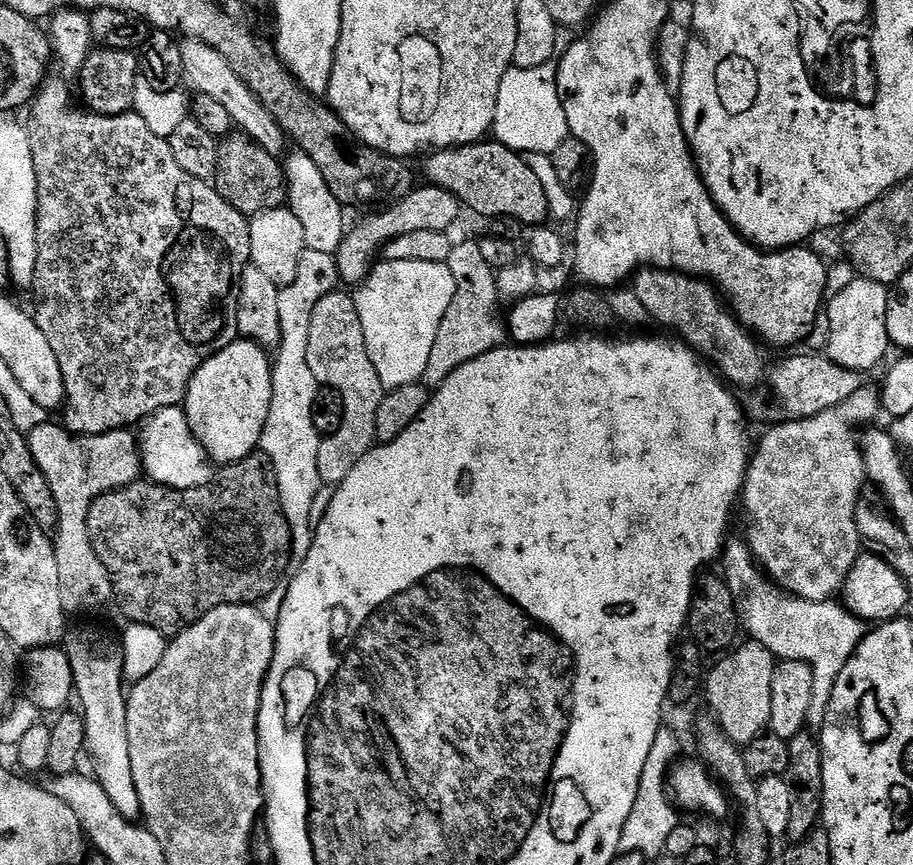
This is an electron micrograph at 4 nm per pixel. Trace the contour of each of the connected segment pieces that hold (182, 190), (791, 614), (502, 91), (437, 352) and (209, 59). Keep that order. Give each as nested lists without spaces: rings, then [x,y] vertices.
[[[62,8],[52,13],[50,23],[47,25],[46,35],[52,42],[52,55],[54,63],[51,65],[51,75],[45,79],[44,83],[40,85],[36,95],[30,101],[30,109],[32,113],[29,114],[28,120],[26,119],[26,127],[28,130],[28,141],[30,142],[30,150],[34,154],[34,170],[36,171],[36,181],[38,182],[38,194],[36,195],[36,269],[32,275],[32,283],[30,291],[36,295],[36,308],[34,307],[34,315],[36,317],[36,325],[42,330],[42,334],[46,334],[46,342],[50,342],[50,350],[54,350],[54,358],[58,358],[58,366],[62,372],[64,379],[64,399],[66,407],[63,409],[64,420],[62,419],[63,427],[69,432],[78,436],[94,436],[97,432],[114,432],[123,429],[125,426],[132,426],[128,424],[139,425],[141,422],[153,416],[159,408],[175,408],[183,405],[184,396],[188,393],[188,387],[192,381],[192,375],[204,364],[208,357],[215,354],[218,347],[216,339],[220,336],[220,331],[224,328],[224,311],[229,311],[230,297],[234,292],[234,272],[232,276],[232,240],[240,240],[240,242],[247,241],[248,239],[248,225],[249,221],[238,210],[234,210],[234,206],[230,206],[230,202],[226,202],[226,198],[222,198],[216,193],[215,187],[207,180],[199,180],[192,177],[178,166],[178,161],[174,158],[174,153],[168,145],[167,139],[158,134],[154,134],[154,130],[150,130],[150,126],[146,126],[146,122],[142,122],[142,118],[136,115],[135,111],[124,112],[120,116],[100,116],[96,112],[89,112],[83,107],[77,106],[72,108],[72,96],[74,100],[74,92],[68,89],[68,84],[64,80],[75,81],[80,75],[80,68],[86,62],[89,52],[92,51],[94,43],[91,36],[91,22],[85,13],[74,8]]]
[[[729,539],[722,549],[718,564],[725,568],[722,575],[726,586],[730,586],[730,594],[734,594],[736,613],[740,615],[741,629],[745,633],[749,632],[752,635],[749,637],[756,644],[766,647],[766,650],[770,650],[772,656],[779,661],[798,661],[808,664],[817,689],[831,694],[838,674],[842,674],[842,666],[846,666],[849,657],[865,638],[865,621],[858,619],[854,613],[844,607],[843,603],[837,602],[835,599],[798,600],[794,596],[789,596],[784,589],[777,588],[752,559],[752,552],[749,551],[748,545],[743,539]]]
[[[555,59],[542,62],[533,68],[508,69],[498,86],[498,100],[494,106],[494,118],[490,129],[497,144],[504,144],[515,152],[542,152],[551,154],[570,133],[566,122],[566,110],[562,110],[562,98],[558,94]]]
[[[471,242],[471,244],[457,243],[455,247],[453,247],[452,253],[449,254],[447,265],[452,275],[454,285],[452,300],[448,304],[446,314],[438,326],[438,334],[434,338],[434,346],[430,350],[430,362],[426,362],[423,379],[423,383],[425,385],[429,384],[429,389],[432,390],[439,388],[442,381],[450,378],[450,374],[454,374],[454,370],[458,370],[458,366],[462,366],[466,362],[470,362],[490,350],[503,348],[506,344],[505,325],[502,323],[501,318],[499,320],[499,318],[495,316],[496,300],[498,301],[496,272],[487,264],[485,258],[482,258],[478,244],[476,242]]]
[[[184,38],[179,41],[179,46],[184,71],[183,83],[193,93],[201,92],[207,97],[213,97],[215,101],[219,101],[219,104],[223,105],[230,114],[233,125],[251,140],[258,142],[258,146],[262,146],[262,150],[266,150],[266,154],[277,158],[283,157],[284,147],[289,147],[290,144],[288,137],[284,135],[278,122],[270,114],[270,110],[266,110],[266,106],[262,106],[259,98],[248,89],[246,82],[242,82],[238,78],[238,74],[234,74],[234,70],[230,70],[230,62],[226,62],[226,58],[222,58],[222,54],[218,54],[218,50],[214,50],[214,46],[208,46],[201,40]]]

